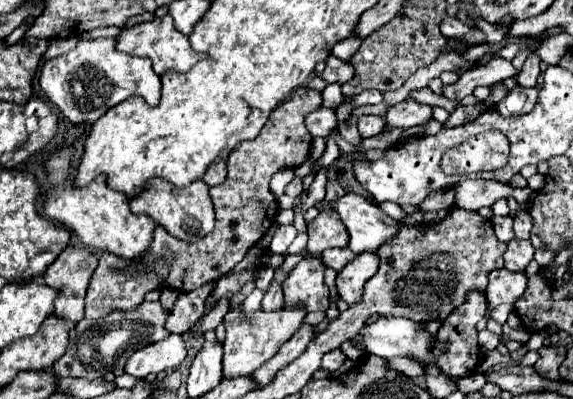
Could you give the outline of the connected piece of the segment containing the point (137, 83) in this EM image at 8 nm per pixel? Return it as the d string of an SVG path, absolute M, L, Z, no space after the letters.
M78 38L74 50L46 60L40 72L40 88L46 98L74 124L94 124L112 106L130 96L142 96L150 106L160 100L160 76L152 70L150 60L122 54L114 48L114 38Z

